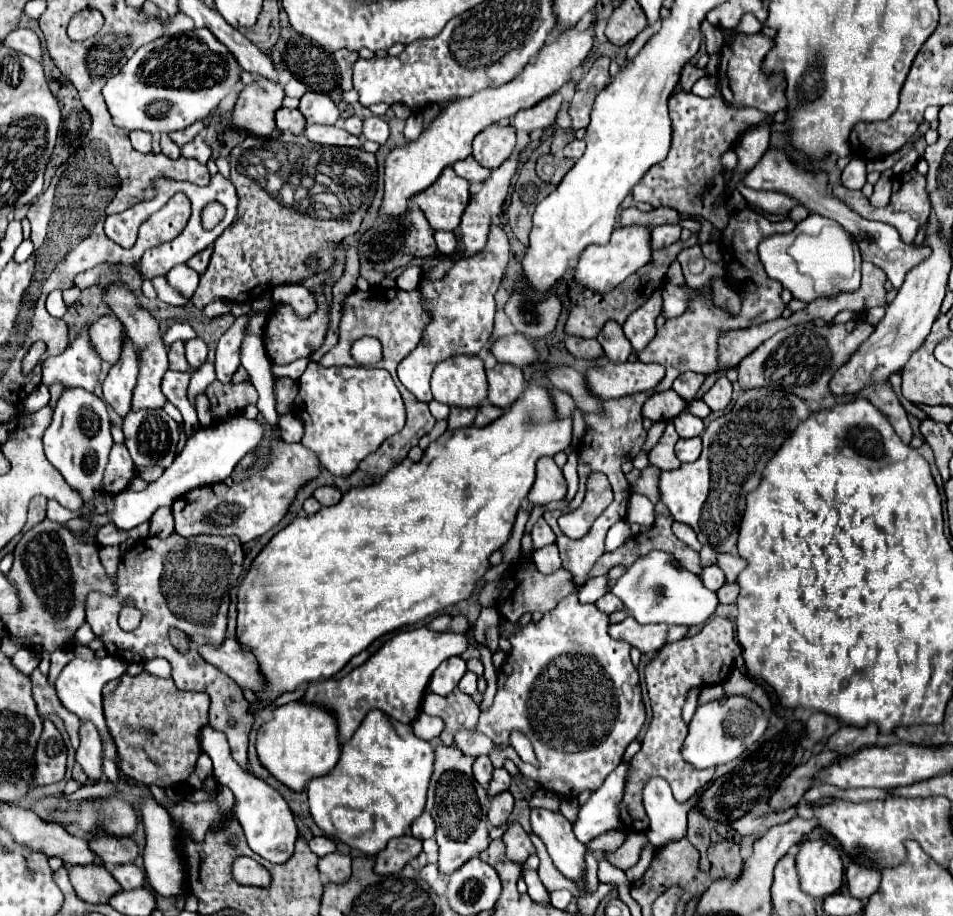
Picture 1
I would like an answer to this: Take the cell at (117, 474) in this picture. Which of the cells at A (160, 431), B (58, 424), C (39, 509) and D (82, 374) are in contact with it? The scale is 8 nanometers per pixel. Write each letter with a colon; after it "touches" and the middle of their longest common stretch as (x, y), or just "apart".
A: touches (130, 455)
B: touches (105, 469)
C: apart
D: apart

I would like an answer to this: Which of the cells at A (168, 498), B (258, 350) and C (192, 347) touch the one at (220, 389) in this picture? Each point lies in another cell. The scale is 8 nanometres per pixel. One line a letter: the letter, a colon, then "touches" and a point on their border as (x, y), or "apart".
A: touches (228, 417)
B: touches (255, 388)
C: apart

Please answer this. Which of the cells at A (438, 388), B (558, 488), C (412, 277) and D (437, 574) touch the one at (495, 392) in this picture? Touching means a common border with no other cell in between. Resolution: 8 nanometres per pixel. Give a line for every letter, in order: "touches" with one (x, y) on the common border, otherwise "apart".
A: touches (487, 386)
B: apart
C: apart
D: touches (519, 397)

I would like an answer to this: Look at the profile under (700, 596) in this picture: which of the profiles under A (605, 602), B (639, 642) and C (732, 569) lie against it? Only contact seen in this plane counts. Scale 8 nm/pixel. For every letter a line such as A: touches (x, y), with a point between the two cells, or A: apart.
A: touches (619, 598)
B: touches (656, 624)
C: apart

